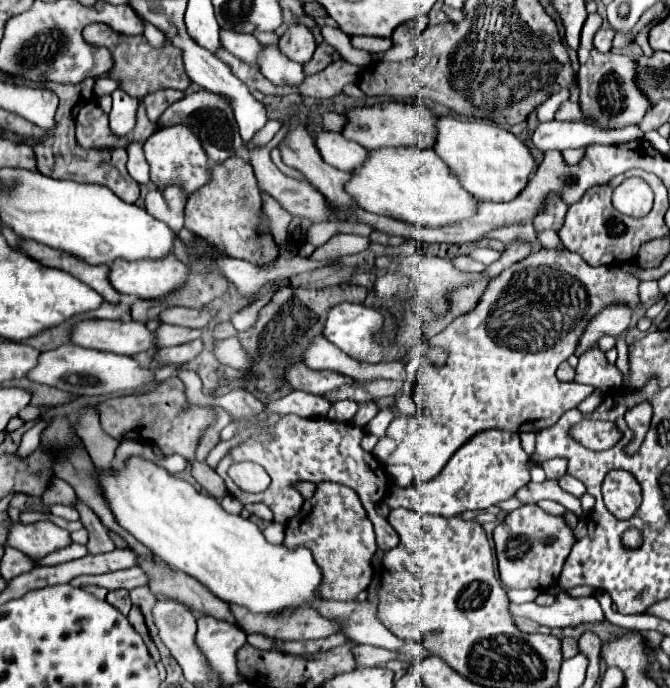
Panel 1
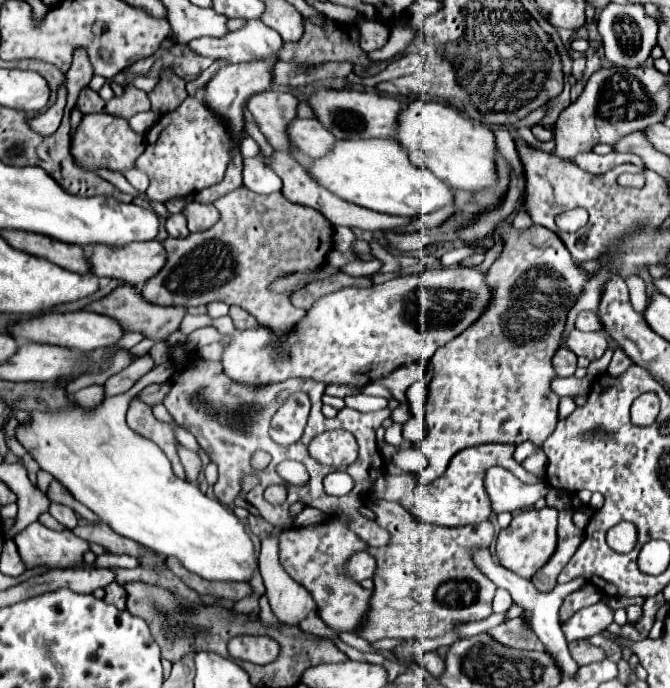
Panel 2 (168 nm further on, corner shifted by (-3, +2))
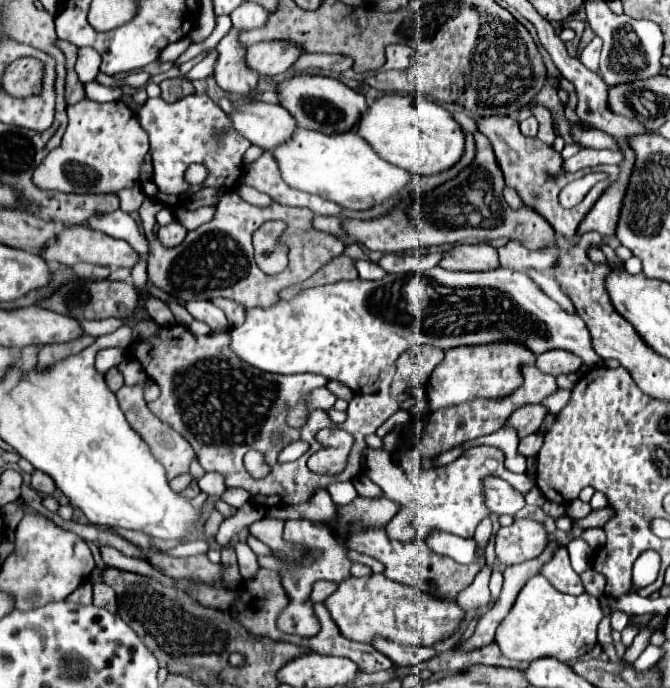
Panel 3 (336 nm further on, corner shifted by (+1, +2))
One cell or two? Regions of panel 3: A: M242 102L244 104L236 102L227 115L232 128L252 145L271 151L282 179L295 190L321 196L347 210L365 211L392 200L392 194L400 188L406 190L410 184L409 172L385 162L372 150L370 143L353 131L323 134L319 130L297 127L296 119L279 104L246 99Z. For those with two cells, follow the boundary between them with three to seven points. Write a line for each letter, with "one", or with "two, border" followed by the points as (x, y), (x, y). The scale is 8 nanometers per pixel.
A: two, border (296, 126), (289, 138), (270, 150)

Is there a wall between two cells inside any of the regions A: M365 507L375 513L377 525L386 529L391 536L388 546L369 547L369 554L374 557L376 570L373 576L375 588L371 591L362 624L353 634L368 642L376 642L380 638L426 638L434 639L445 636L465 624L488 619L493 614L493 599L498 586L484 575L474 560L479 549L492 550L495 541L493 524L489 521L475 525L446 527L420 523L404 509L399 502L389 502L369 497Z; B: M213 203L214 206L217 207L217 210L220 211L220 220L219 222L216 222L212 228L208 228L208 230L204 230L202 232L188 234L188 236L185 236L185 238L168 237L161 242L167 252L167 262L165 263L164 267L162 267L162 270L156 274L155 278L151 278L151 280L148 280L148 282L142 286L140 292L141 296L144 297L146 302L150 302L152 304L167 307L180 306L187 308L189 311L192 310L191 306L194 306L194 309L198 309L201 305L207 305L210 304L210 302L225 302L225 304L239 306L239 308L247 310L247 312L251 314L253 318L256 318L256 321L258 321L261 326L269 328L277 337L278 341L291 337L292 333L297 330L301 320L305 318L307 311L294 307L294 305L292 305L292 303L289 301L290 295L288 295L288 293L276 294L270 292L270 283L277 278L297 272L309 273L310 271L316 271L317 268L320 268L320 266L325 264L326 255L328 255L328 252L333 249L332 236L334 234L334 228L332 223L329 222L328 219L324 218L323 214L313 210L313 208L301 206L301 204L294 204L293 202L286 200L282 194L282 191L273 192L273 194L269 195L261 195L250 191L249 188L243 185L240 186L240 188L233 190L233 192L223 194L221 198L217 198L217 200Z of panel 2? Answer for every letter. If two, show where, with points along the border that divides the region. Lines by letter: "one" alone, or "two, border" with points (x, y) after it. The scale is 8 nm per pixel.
A: one
B: one

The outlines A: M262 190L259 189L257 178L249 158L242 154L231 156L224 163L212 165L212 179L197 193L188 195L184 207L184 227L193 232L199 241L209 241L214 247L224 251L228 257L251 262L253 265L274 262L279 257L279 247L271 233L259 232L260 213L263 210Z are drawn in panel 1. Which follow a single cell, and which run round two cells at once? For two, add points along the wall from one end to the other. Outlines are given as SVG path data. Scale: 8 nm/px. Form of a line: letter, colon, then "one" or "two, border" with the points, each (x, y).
A: one

